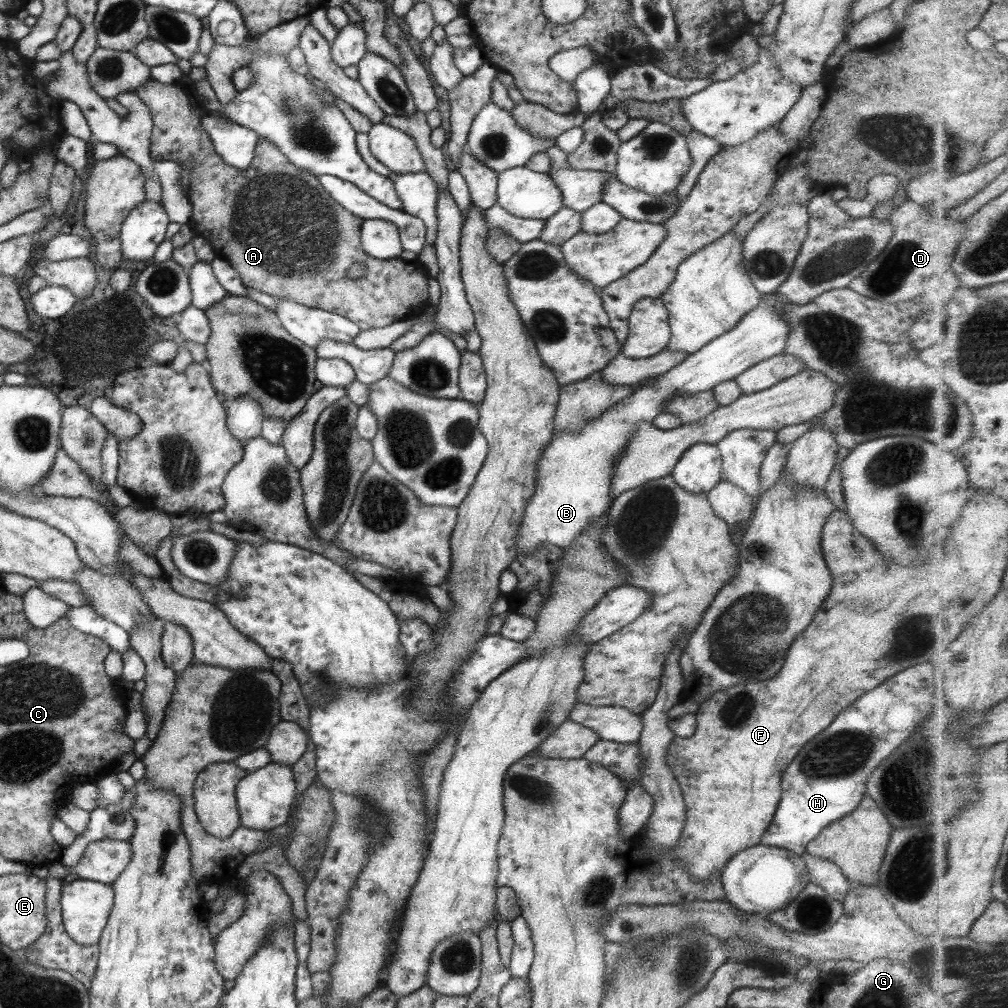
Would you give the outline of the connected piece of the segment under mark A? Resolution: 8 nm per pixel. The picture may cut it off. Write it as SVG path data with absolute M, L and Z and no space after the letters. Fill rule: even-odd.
M150 79L141 86L138 86L133 92L140 98L140 101L144 104L145 108L150 112L150 116L153 120L150 143L148 146L149 154L153 161L160 160L172 160L177 162L188 162L190 164L190 177L188 178L188 187L185 193L191 203L192 213L191 218L187 224L191 227L195 236L204 238L211 248L213 248L216 256L220 256L225 259L227 263L237 272L237 276L241 278L241 284L246 289L252 289L255 291L263 292L277 301L287 299L295 304L309 308L319 308L321 310L342 316L347 318L350 322L353 322L360 331L365 331L371 328L385 327L396 321L404 321L407 318L417 317L425 312L428 303L428 290L430 286L430 279L423 274L423 270L419 270L419 266L415 268L412 261L407 262L401 260L399 257L386 259L385 261L376 261L367 257L367 254L360 249L360 224L362 218L353 216L353 214L347 212L342 206L339 206L332 198L329 198L325 194L325 189L317 182L315 176L311 176L311 173L298 169L296 166L287 160L281 151L272 142L267 139L257 139L257 144L254 148L254 155L249 163L249 166L245 170L239 170L238 168L225 164L220 155L214 151L210 135L200 125L200 116L207 111L204 109L204 105L201 102L201 98L197 97L197 103L191 105L190 97L185 94L185 89L180 84L163 84L156 80ZM351 264L363 264L365 267L365 274L359 276L357 280L349 280L347 278L347 271Z

